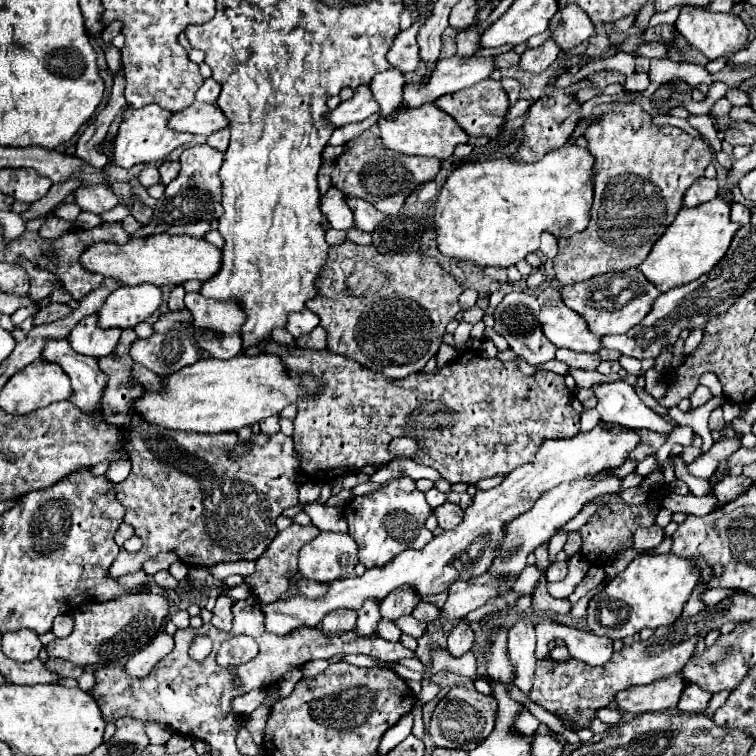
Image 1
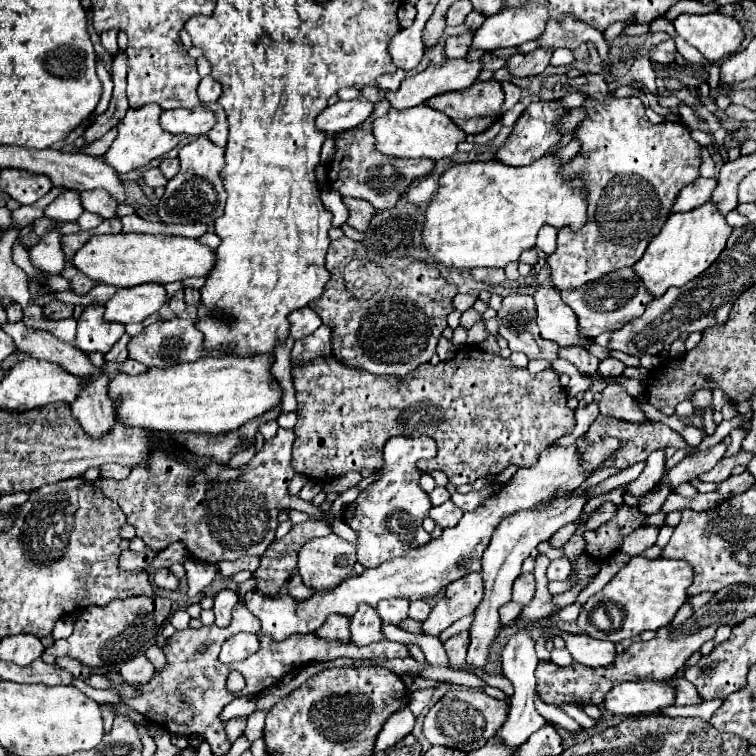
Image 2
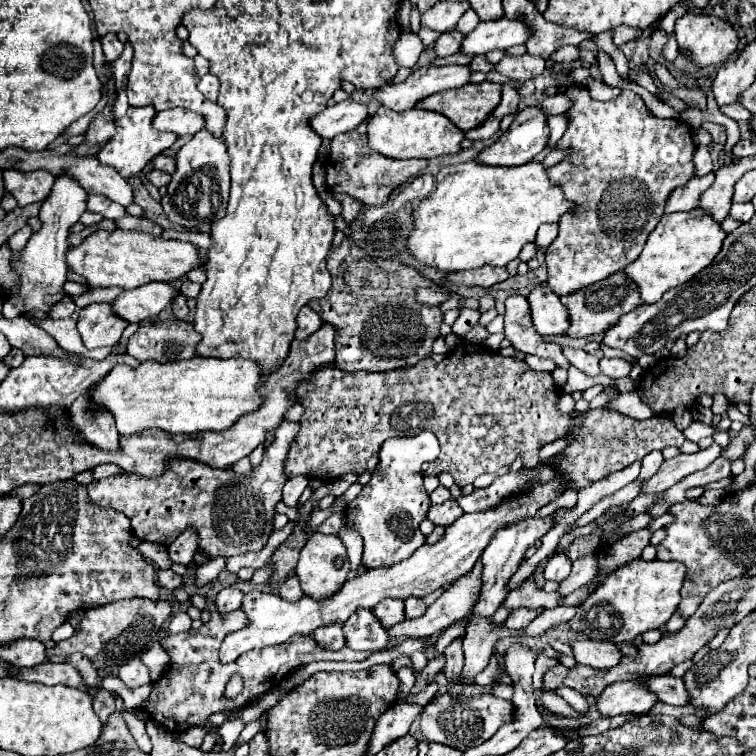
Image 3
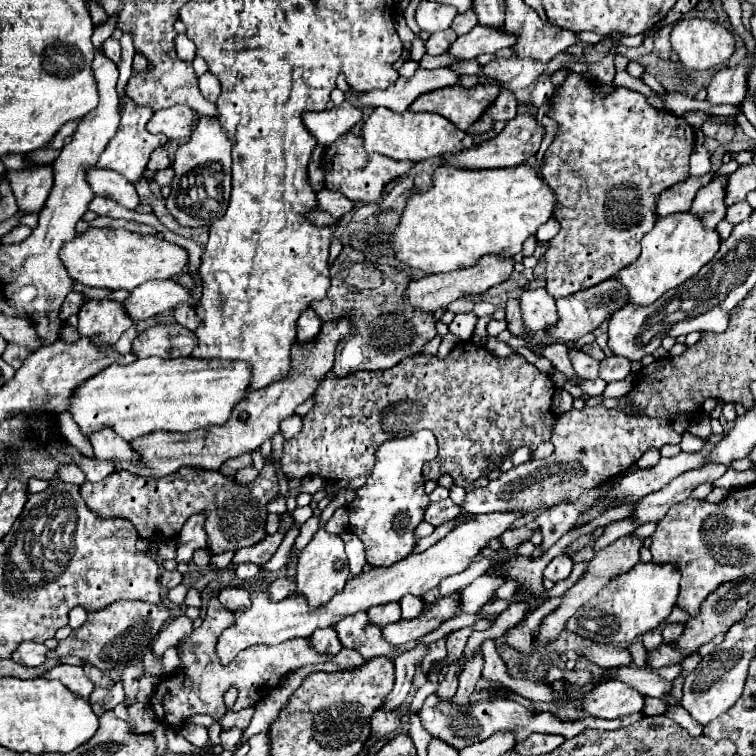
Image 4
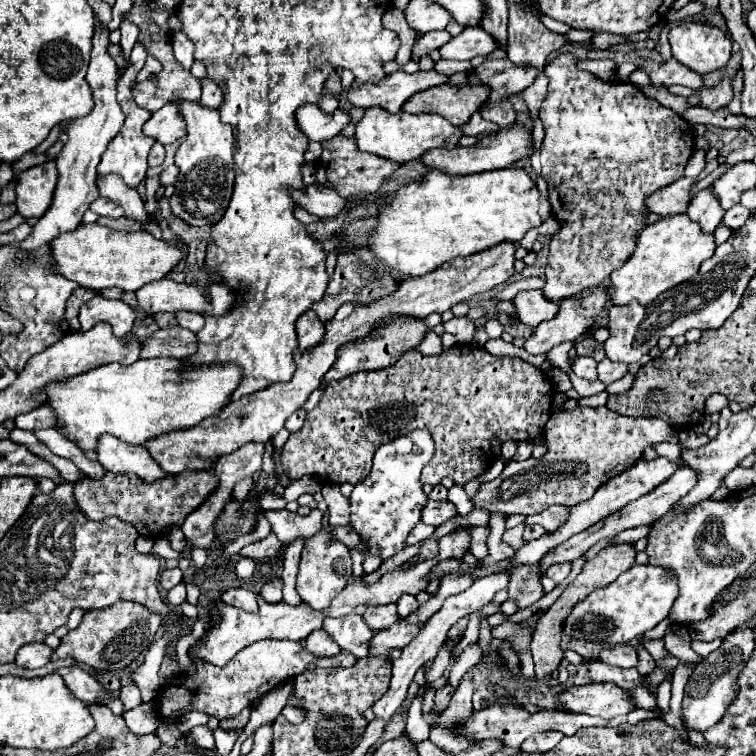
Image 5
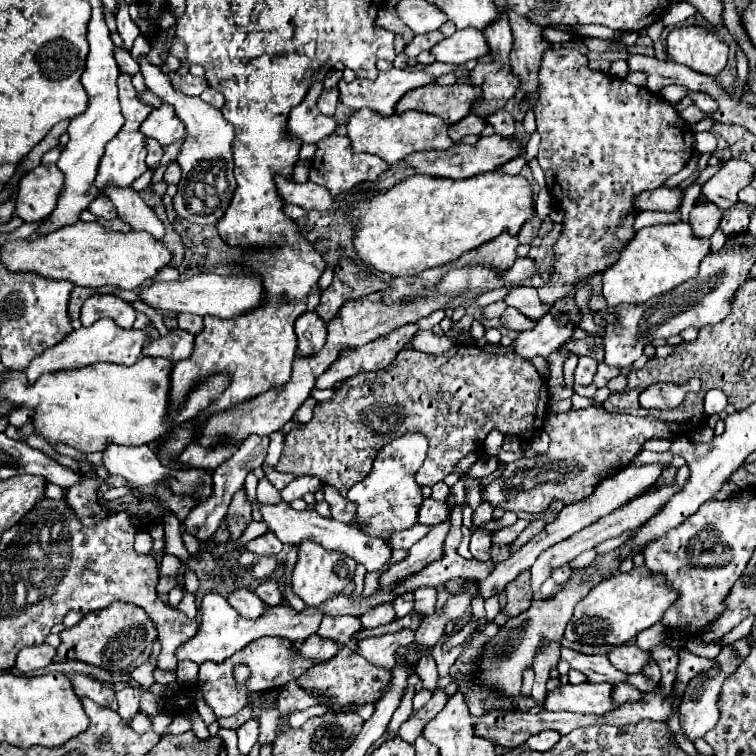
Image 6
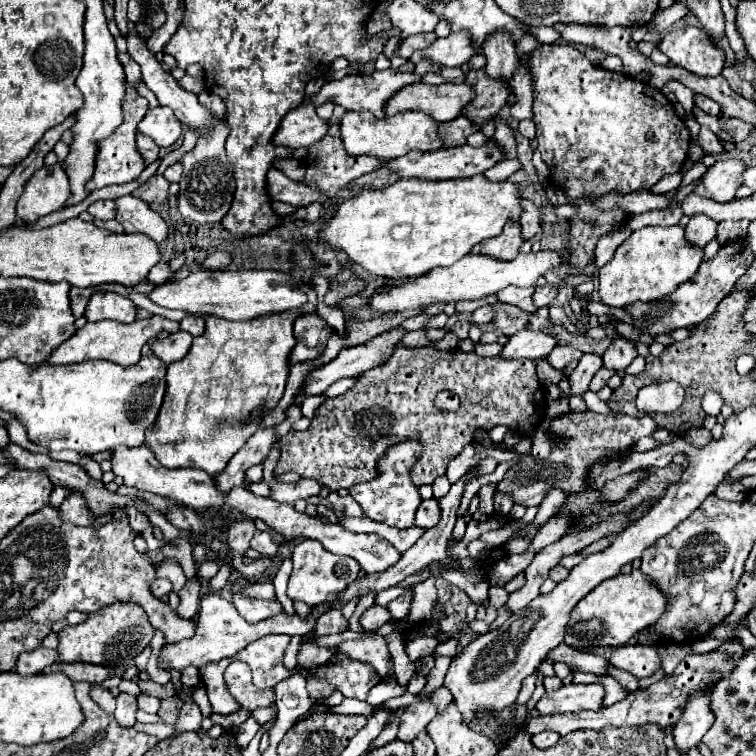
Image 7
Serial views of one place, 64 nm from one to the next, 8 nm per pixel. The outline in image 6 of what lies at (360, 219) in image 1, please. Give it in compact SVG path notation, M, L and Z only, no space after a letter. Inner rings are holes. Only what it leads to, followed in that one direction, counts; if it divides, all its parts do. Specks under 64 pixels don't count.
M278 176L276 186L278 186L278 194L284 198L284 202L302 206L306 212L310 212L310 210L326 212L332 208L334 196L324 186L318 186L314 182L296 184L296 182L290 182L290 180Z

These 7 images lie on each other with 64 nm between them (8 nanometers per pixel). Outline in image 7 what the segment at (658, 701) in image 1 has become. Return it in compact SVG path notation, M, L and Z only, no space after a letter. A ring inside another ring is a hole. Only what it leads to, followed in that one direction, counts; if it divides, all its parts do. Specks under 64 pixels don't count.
M568 684L556 692L546 692L536 710L540 714L560 714L560 712L582 712L600 710L604 700L604 686L600 684Z

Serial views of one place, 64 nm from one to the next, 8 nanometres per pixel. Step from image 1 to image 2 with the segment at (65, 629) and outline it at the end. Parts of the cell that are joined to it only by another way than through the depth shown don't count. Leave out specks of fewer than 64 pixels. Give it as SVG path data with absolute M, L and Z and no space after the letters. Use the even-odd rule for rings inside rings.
M64 616L56 622L56 628L52 630L52 638L54 640L60 640L60 638L68 638L72 634L72 628L74 626L74 618L72 616Z

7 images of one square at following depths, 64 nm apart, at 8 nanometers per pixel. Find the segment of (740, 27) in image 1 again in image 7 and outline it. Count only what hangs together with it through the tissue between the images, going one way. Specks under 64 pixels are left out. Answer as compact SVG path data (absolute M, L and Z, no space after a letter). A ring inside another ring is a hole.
M684 26L668 32L660 42L660 50L672 64L698 76L716 76L724 68L724 50L702 28Z

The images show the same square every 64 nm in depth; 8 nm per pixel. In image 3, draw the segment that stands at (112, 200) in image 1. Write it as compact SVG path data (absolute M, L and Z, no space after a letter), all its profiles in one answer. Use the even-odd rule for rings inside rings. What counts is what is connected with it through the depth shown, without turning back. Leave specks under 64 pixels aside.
M88 194L86 198L86 206L90 212L96 212L104 218L112 218L112 220L118 220L122 216L126 216L124 208L118 206L116 202L108 200L108 196L102 196L102 194Z

